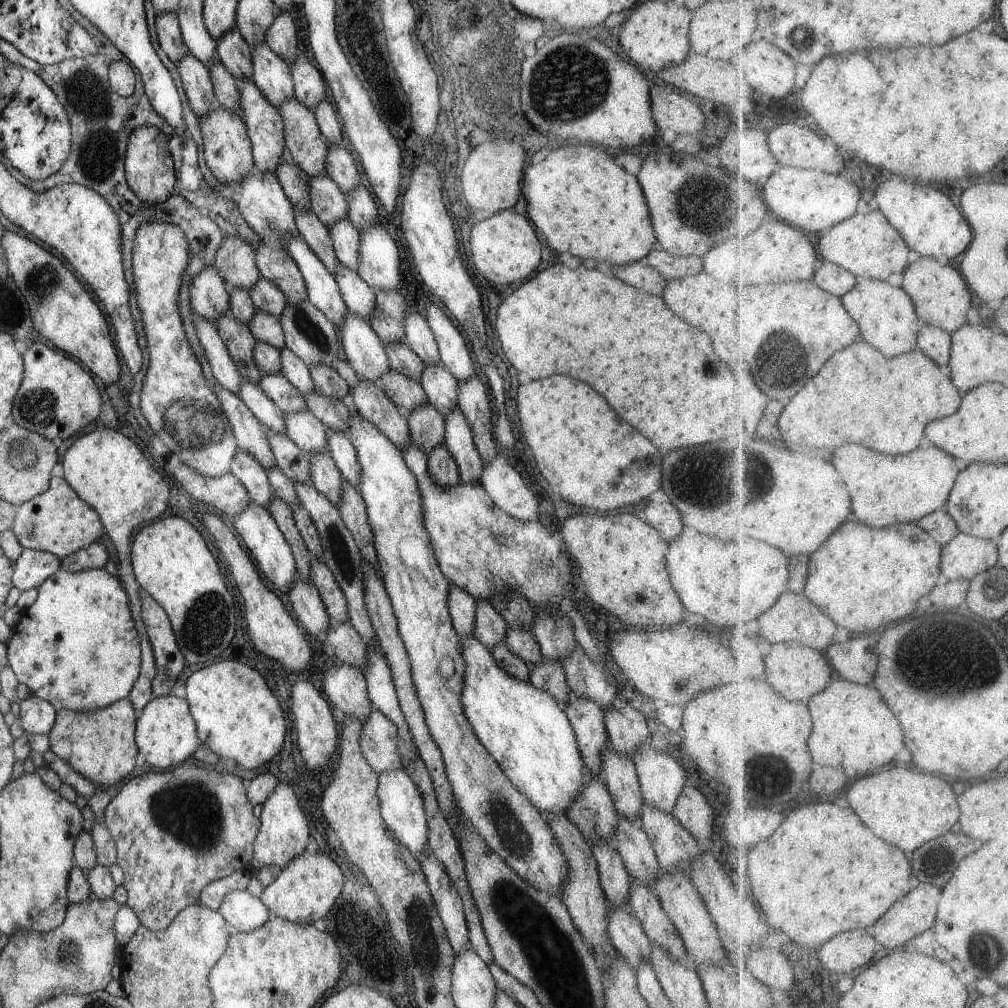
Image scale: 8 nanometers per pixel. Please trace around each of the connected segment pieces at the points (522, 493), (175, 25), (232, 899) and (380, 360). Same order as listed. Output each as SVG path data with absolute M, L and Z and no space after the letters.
M498 454L484 464L479 482L505 514L524 522L538 521L538 502L516 469L506 456Z
M162 12L155 18L158 42L166 56L177 64L189 53L181 35L178 15L174 12Z
M248 891L230 892L218 910L232 931L252 932L268 922L268 907Z
M348 311L339 332L353 372L360 379L379 382L390 366L383 344L373 332L369 320Z

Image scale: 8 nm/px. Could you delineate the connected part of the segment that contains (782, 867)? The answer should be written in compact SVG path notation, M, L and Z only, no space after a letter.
M828 801L828 804L812 804L812 806L806 806L806 808L800 808L800 810L794 810L788 820L784 821L784 824L766 840L762 840L758 844L755 844L750 848L750 876L752 876L752 884L754 884L754 890L756 890L756 898L758 902L762 904L764 912L768 914L768 922L778 928L779 931L783 931L786 934L790 934L796 942L808 946L813 951L820 950L830 939L840 934L855 931L855 930L873 930L875 924L895 906L900 900L906 898L916 887L916 876L914 876L914 865L912 857L903 848L884 840L881 836L878 836L870 826L868 826L860 816L858 812L854 812L852 807L842 808L835 803Z

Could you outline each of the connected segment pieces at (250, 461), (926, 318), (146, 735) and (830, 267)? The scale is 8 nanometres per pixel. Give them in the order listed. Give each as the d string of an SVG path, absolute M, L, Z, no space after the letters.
M237 452L231 463L231 473L246 488L249 499L262 507L269 507L274 497L264 466L251 453Z
M922 256L908 267L904 274L903 287L915 300L920 318L930 326L956 334L960 328L968 325L968 310L974 308L974 296L964 273L958 272L954 266L944 266L939 259Z
M173 696L154 697L137 713L135 743L139 752L144 754L146 762L158 770L168 770L172 766L182 765L200 746L197 738L195 720L190 714L186 699Z
M825 261L814 280L820 288L840 298L850 294L860 281L851 270L830 261Z

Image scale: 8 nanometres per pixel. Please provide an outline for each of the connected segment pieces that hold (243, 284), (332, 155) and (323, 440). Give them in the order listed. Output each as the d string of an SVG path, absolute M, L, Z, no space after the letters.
M226 235L222 245L215 255L213 268L219 272L220 277L228 287L227 292L232 292L232 288L239 287L248 292L254 284L261 278L256 268L255 246L239 235Z
M328 144L325 162L327 176L330 176L345 194L360 183L356 162L343 146Z
M310 410L285 414L285 434L308 453L327 450L327 427Z

